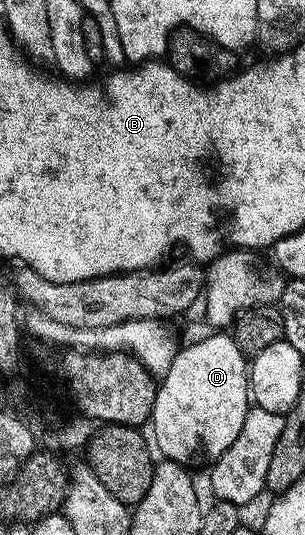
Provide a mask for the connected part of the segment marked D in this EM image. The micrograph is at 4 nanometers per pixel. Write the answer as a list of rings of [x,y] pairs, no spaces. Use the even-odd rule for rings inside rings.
[[[209,333],[206,339],[198,343],[189,343],[178,350],[168,367],[164,368],[165,380],[160,380],[155,405],[153,406],[152,442],[162,451],[164,458],[170,463],[180,463],[182,467],[192,468],[192,463],[215,461],[239,437],[239,429],[243,429],[243,421],[251,406],[249,389],[249,368],[247,357],[239,349],[239,345],[229,333]]]

